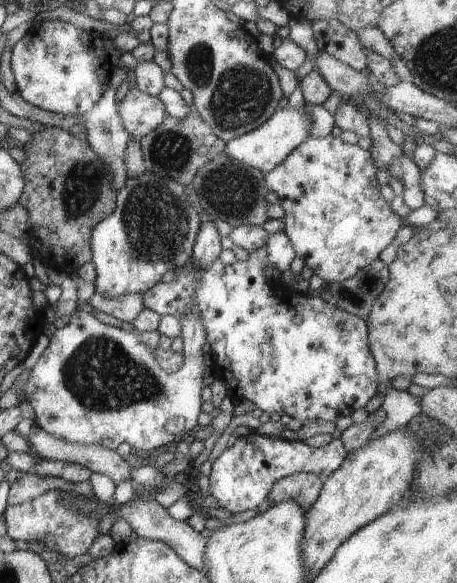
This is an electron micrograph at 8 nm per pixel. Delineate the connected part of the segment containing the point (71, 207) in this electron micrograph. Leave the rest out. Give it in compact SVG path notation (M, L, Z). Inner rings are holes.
M45 126L39 133L32 135L32 140L24 144L23 150L26 159L20 168L25 185L18 204L28 210L32 255L46 267L74 274L75 270L92 260L91 234L94 225L102 222L114 210L118 192L112 188L112 175L87 141L82 141L82 138L72 136L68 130L61 128Z

